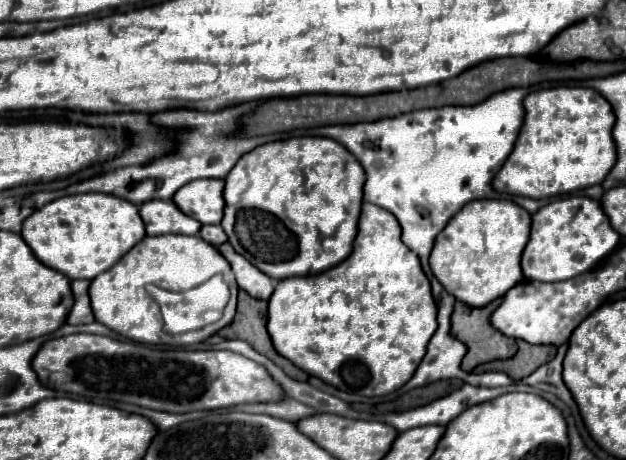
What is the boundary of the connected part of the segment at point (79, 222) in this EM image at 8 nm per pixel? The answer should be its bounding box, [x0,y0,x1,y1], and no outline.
[21,193,145,279]

